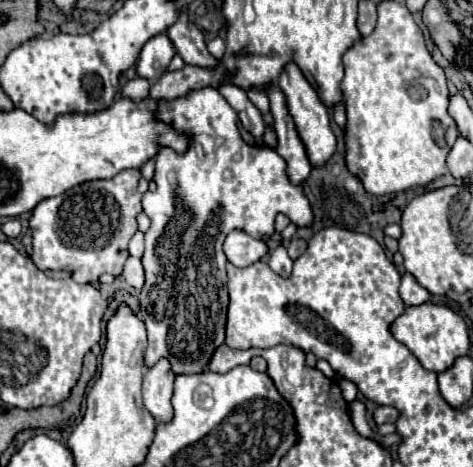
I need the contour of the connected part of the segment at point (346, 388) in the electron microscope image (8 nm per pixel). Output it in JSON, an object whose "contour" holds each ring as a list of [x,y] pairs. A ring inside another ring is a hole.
{"contour":[[[341,378],[338,381],[338,385],[339,385],[342,395],[347,403],[350,403],[356,399],[358,389],[357,389],[357,386],[353,382],[349,381],[345,378]]]}

